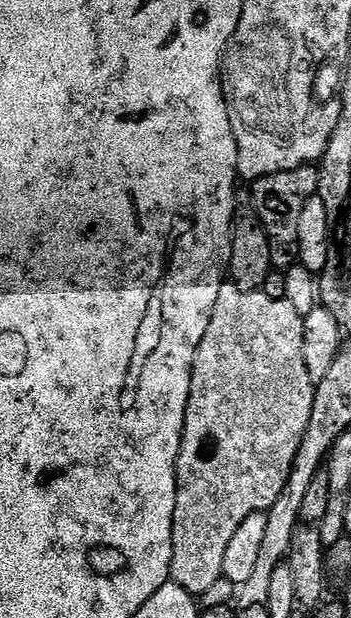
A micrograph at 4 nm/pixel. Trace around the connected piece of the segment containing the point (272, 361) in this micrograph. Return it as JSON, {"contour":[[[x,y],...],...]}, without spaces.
{"contour":[[[226,280],[219,288],[219,300],[215,304],[215,312],[211,316],[211,324],[207,324],[207,336],[203,336],[203,344],[199,344],[199,352],[195,352],[195,364],[193,365],[193,375],[191,376],[191,392],[189,393],[187,412],[185,413],[185,431],[181,437],[181,451],[177,457],[177,503],[175,504],[175,516],[173,517],[173,559],[169,569],[172,581],[177,582],[188,594],[194,596],[202,596],[213,584],[223,578],[223,559],[227,557],[227,548],[230,547],[231,540],[235,537],[235,532],[239,532],[239,524],[243,524],[243,520],[247,520],[247,516],[268,512],[275,502],[279,500],[279,496],[291,476],[291,470],[301,447],[301,441],[307,432],[307,426],[311,424],[311,414],[315,404],[317,387],[311,380],[311,372],[307,370],[307,360],[303,356],[303,328],[305,327],[305,319],[290,302],[285,301],[284,297],[277,296],[277,298],[272,298],[271,295],[265,293],[261,290],[240,290],[233,281]]]}

